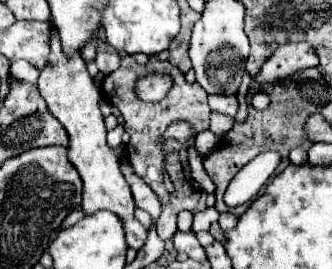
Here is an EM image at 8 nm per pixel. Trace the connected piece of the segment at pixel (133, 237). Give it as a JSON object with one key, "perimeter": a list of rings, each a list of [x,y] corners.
{"perimeter":[[[52,31],[50,59],[48,59],[46,69],[40,73],[38,91],[48,105],[48,111],[62,123],[62,127],[66,129],[66,133],[70,137],[68,159],[78,169],[78,173],[84,181],[84,201],[82,201],[84,213],[92,215],[92,213],[102,211],[102,209],[118,213],[118,217],[122,219],[124,229],[126,229],[128,245],[138,251],[144,245],[148,232],[134,219],[134,207],[132,207],[134,199],[132,199],[128,183],[124,181],[124,177],[120,173],[120,167],[118,167],[120,159],[118,159],[116,151],[110,149],[106,143],[104,117],[102,117],[100,107],[98,107],[102,93],[100,93],[98,85],[94,85],[92,77],[88,75],[84,59],[80,55],[74,55],[72,59],[68,59],[62,53],[60,39],[58,39],[56,31]]]}

